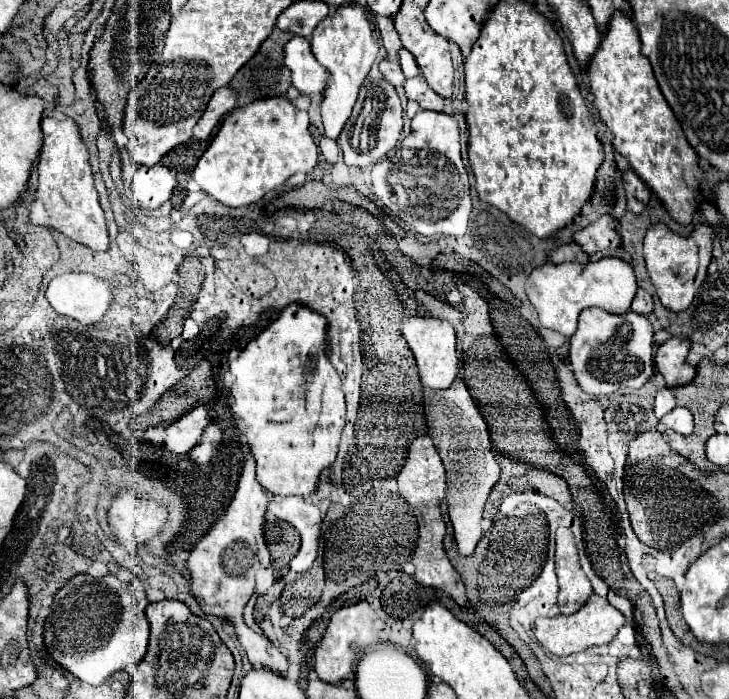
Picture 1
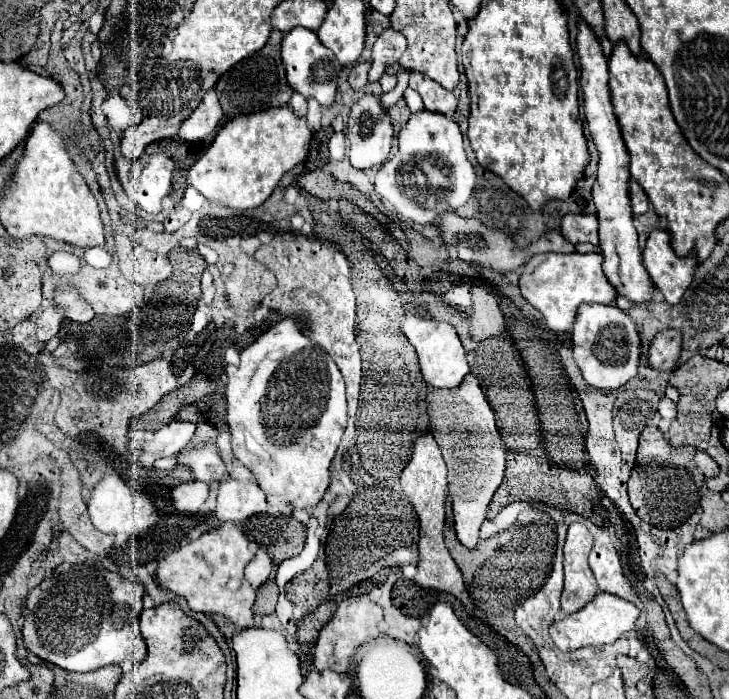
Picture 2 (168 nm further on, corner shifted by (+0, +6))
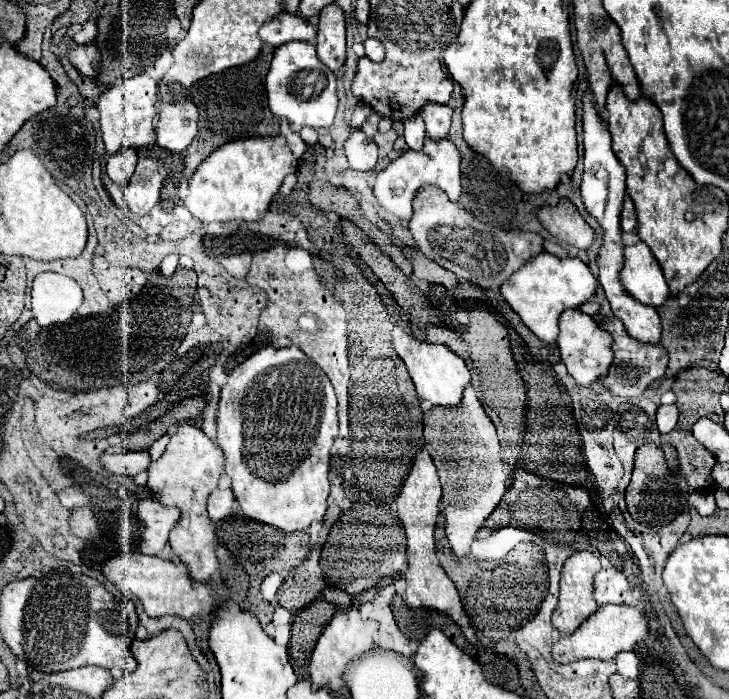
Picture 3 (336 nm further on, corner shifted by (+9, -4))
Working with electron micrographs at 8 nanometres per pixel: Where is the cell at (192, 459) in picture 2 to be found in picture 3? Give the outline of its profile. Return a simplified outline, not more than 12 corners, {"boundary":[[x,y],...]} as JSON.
{"boundary":[[182,424],[148,468],[154,498],[180,510],[172,552],[194,582],[218,570],[206,512],[224,452]]}

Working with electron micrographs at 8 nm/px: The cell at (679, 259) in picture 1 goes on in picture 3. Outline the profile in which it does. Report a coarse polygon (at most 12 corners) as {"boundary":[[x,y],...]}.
{"boundary":[[644,242],[624,248],[620,282],[634,300],[662,306],[670,296]]}

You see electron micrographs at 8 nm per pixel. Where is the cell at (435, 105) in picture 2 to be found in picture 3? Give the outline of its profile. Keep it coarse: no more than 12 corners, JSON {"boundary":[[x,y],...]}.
{"boundary":[[426,104],[420,116],[432,140],[448,138],[452,108]]}

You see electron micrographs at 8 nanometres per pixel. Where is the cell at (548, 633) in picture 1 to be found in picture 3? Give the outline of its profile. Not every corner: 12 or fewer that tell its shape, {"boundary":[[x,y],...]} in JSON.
{"boundary":[[606,604],[554,644],[558,664],[610,660],[648,634],[644,610]]}

